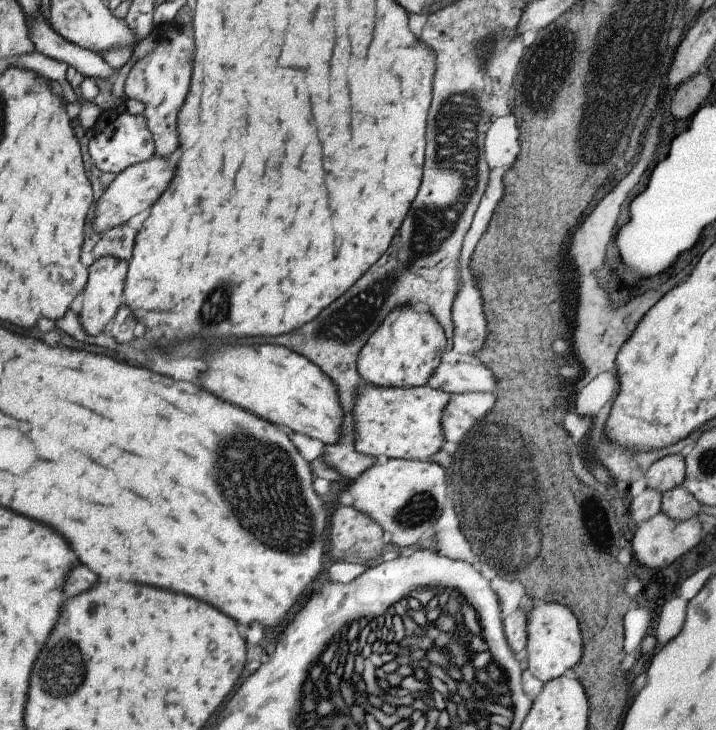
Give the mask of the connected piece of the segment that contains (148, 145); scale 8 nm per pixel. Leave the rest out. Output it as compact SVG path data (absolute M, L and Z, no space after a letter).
M106 109L87 132L88 150L94 164L102 172L118 174L129 166L147 161L155 156L155 142L144 115L132 115L121 109Z

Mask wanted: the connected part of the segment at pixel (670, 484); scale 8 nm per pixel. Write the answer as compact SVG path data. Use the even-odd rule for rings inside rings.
M668 455L657 460L644 473L648 489L661 495L682 486L685 479L685 458L682 455Z

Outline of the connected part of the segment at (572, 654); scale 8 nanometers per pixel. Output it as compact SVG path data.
M556 602L534 604L532 610L527 612L527 643L524 655L528 657L528 670L544 683L570 671L583 655L581 634L579 620L568 608L558 606Z

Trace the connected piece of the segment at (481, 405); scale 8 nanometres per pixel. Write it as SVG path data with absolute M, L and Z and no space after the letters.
M451 393L451 401L444 407L441 418L443 435L448 442L460 444L474 424L492 410L495 396L492 393Z

